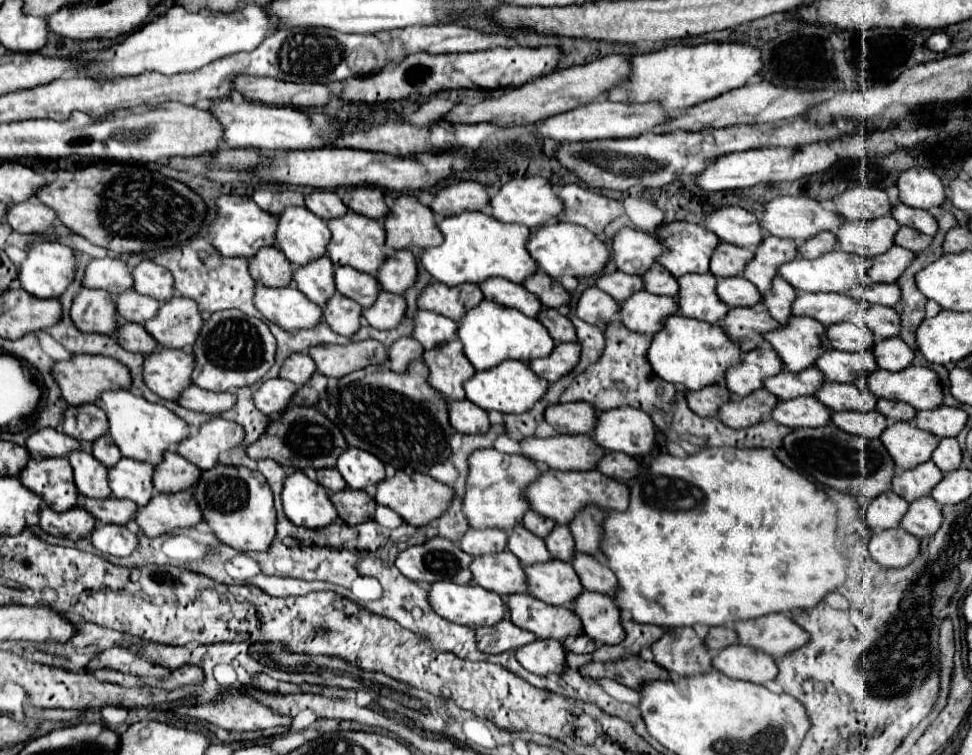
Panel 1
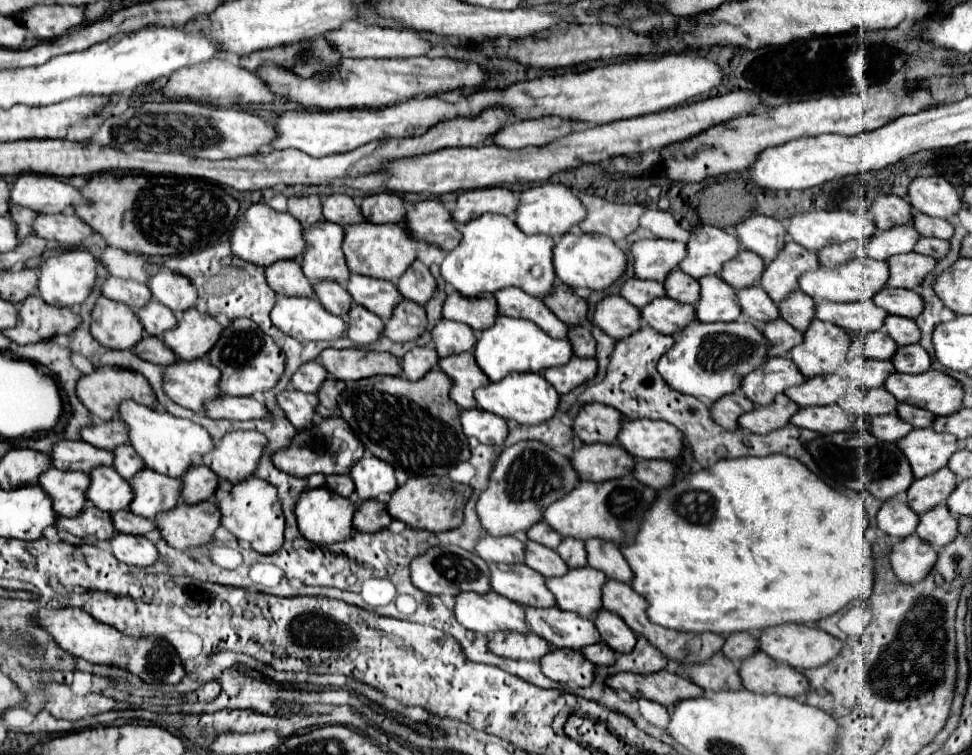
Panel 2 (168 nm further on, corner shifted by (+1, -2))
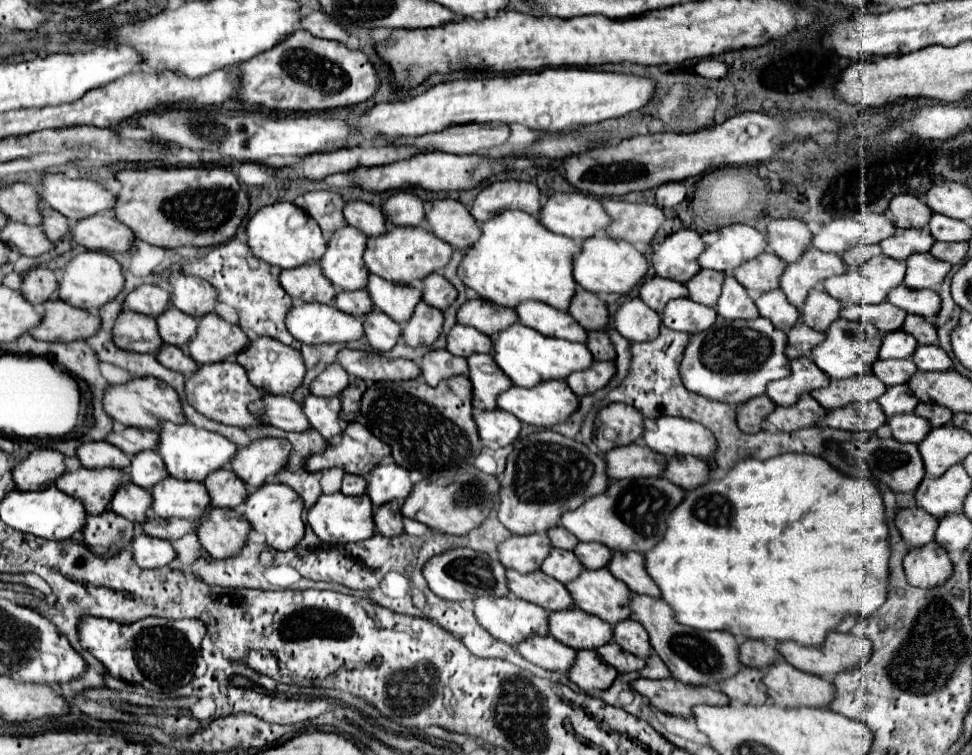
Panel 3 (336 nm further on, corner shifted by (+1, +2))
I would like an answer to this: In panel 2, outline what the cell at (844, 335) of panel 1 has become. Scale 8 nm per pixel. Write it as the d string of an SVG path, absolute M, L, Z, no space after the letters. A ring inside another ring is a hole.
M884 328L862 336L862 346L864 346L864 356L872 360L890 360L892 352L896 352L898 348Z

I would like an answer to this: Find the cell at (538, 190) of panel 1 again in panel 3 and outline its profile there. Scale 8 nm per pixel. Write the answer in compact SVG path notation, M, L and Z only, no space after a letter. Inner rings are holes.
M582 192L552 194L538 212L538 220L550 232L564 234L576 242L594 236L608 224L602 204Z

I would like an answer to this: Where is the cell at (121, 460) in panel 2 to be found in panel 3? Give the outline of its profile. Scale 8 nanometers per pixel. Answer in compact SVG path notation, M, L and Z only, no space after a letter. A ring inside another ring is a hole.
M156 450L138 452L130 460L132 460L130 482L136 484L136 486L142 486L142 488L150 490L156 480L162 480L162 476L168 476L168 472L164 468L164 462L160 460Z

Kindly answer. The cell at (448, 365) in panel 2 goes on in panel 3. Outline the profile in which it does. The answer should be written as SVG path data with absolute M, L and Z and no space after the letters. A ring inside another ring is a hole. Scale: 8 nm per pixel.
M470 354L468 362L468 378L472 382L472 406L480 410L494 410L496 396L510 388L512 382L504 378L504 372L496 368L496 362L490 354Z

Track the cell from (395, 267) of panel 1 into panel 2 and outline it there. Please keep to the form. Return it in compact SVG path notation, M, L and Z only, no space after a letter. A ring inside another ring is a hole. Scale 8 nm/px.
M416 260L408 268L408 272L400 278L398 290L400 290L400 294L404 298L410 298L416 304L424 306L434 296L434 292L436 292L436 280L430 274L428 266L424 266L420 260Z

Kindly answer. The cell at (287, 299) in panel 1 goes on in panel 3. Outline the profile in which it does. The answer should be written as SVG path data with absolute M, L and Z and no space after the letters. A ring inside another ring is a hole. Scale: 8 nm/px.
M296 302L286 314L286 328L304 344L352 342L364 334L362 318L318 302Z

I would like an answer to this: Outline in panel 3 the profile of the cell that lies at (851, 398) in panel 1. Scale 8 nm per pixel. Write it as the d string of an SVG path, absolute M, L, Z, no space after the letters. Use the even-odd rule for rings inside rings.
M902 384L902 386L890 386L884 392L884 396L878 398L878 404L882 406L886 416L894 416L894 414L902 414L902 412L912 414L918 400L916 400L916 396L912 396L910 388Z

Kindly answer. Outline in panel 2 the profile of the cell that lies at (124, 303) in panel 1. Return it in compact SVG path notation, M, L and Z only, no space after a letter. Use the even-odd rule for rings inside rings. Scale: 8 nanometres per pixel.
M150 300L136 314L138 314L144 330L150 336L158 336L160 338L166 330L176 328L176 316L174 316L174 312L170 308L166 308L164 304L156 302L156 300Z

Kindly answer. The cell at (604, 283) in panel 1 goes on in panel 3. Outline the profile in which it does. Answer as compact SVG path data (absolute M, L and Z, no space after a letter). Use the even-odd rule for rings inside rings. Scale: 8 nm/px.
M660 276L646 278L644 282L640 282L638 292L640 292L640 300L656 312L660 312L660 308L664 308L664 304L668 300L684 298L688 294L688 290L680 282L666 280L666 278L660 278Z

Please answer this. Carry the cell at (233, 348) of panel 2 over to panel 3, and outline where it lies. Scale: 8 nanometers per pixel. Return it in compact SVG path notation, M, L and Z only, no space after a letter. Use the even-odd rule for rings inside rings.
M268 336L250 340L248 346L236 354L236 362L248 372L248 380L254 388L270 392L270 394L292 394L304 378L304 362L302 362L300 352Z

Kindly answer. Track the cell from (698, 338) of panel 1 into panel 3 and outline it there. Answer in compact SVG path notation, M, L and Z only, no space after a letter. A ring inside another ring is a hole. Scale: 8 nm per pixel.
M718 318L708 330L690 336L680 362L680 378L688 390L710 400L742 404L752 396L762 396L770 380L788 376L788 358L784 356L786 336L770 320L726 320Z

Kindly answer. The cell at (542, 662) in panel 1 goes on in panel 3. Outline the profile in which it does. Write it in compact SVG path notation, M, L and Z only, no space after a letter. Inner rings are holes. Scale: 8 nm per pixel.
M578 650L574 664L568 670L570 682L574 682L578 688L590 692L590 690L606 690L618 672L610 664L604 664L600 656L596 656L594 650Z

